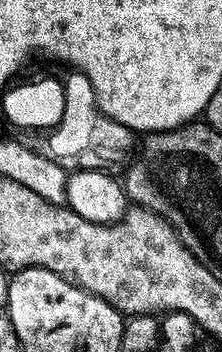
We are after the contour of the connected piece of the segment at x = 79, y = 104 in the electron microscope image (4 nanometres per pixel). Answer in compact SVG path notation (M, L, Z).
M69 74L73 75L63 79L65 88L63 118L47 135L49 137L49 148L47 148L49 158L69 173L78 171L101 173L104 172L101 171L104 167L122 166L121 168L124 168L136 148L136 134L132 128L101 112L101 108L97 106L97 95L86 75Z

